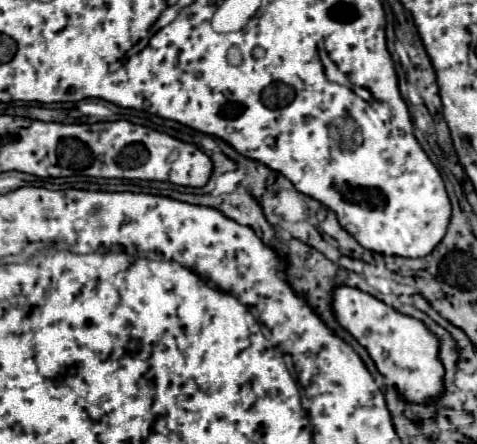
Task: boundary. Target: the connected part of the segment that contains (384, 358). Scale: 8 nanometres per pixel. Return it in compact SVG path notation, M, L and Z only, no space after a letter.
M349 286L335 288L333 312L339 324L369 350L379 372L383 372L383 376L403 392L403 398L411 402L431 402L443 392L443 366L437 358L439 340L423 322L403 316L371 294Z

